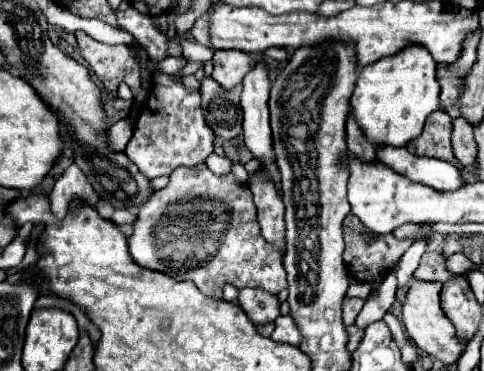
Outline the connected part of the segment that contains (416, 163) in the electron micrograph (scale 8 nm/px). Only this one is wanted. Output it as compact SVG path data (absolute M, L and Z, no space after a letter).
M382 147L376 149L376 155L382 163L386 163L396 173L408 177L414 183L430 185L438 191L454 191L464 185L464 179L460 177L460 171L454 169L454 165L440 159L416 157L406 147Z

